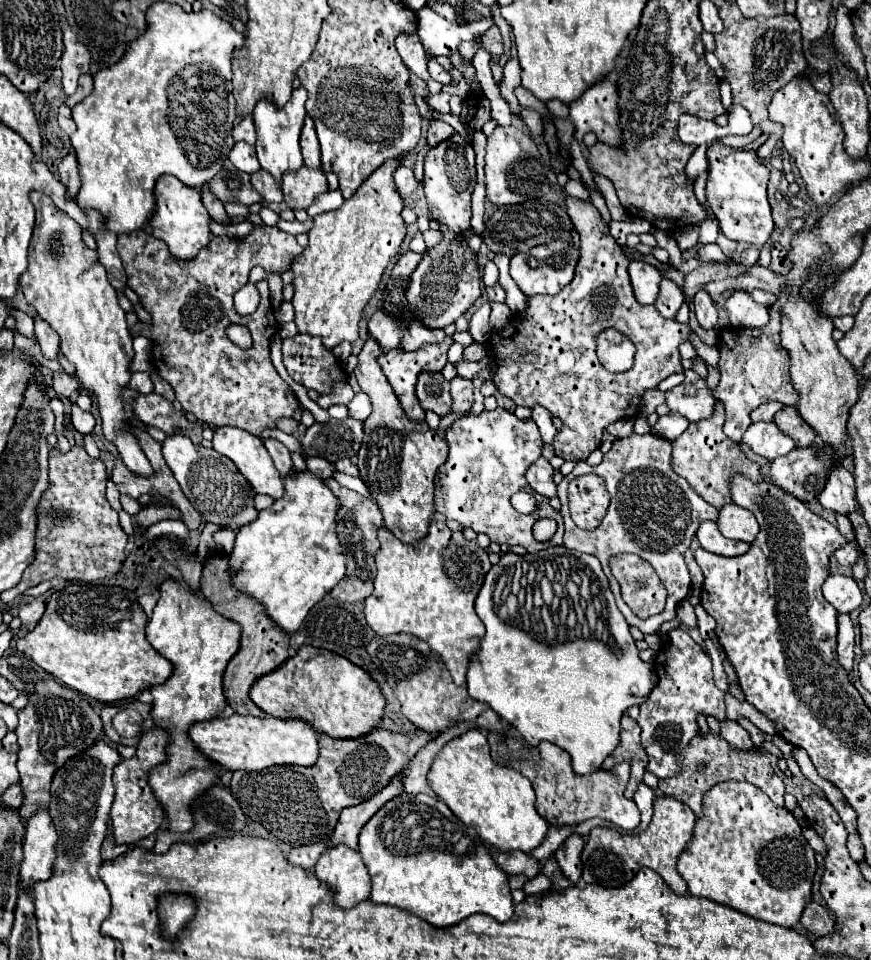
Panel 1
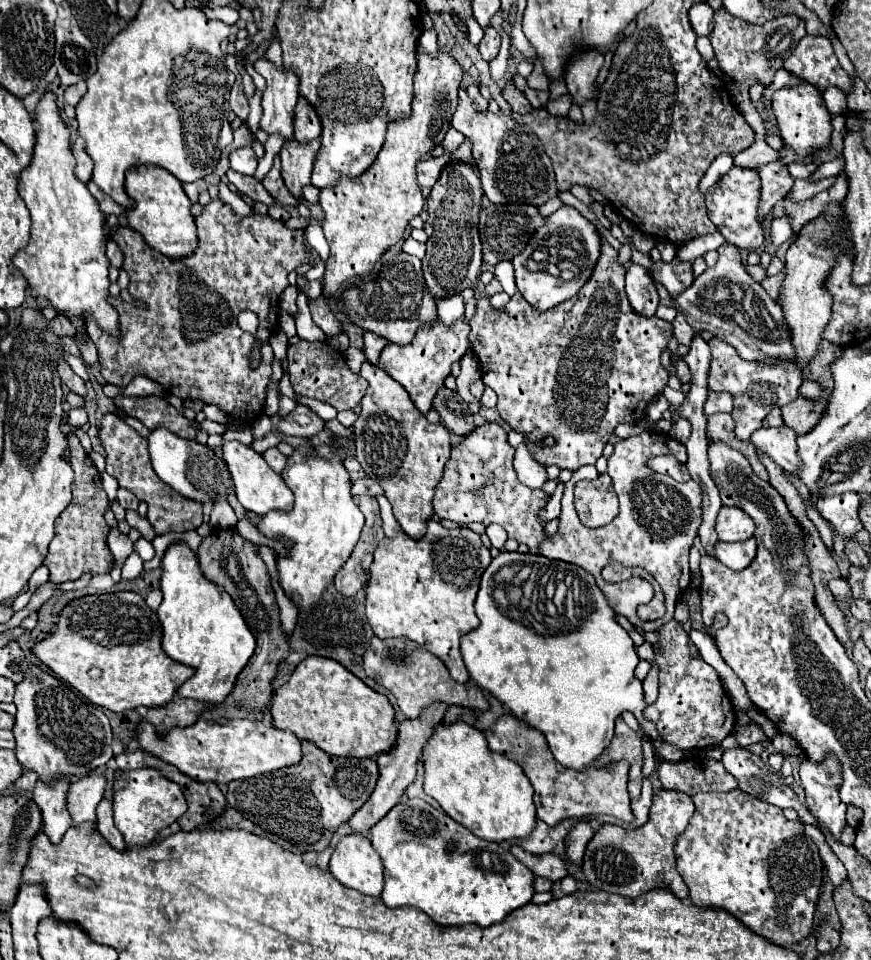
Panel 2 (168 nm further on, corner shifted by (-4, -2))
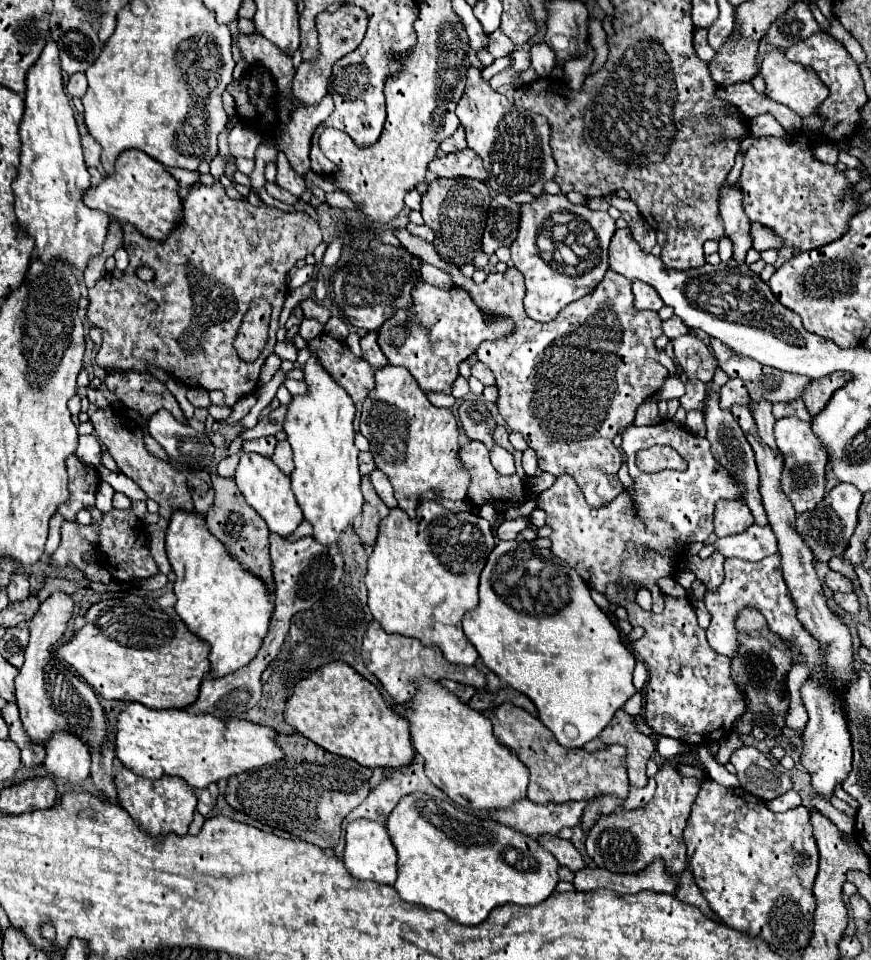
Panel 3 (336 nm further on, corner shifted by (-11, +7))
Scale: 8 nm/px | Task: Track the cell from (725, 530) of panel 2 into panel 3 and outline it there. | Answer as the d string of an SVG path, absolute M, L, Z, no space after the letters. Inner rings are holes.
M722 499L716 503L716 511L714 511L714 527L716 529L714 529L714 533L718 537L742 533L752 523L754 523L754 517L752 517L748 505L744 505L744 501Z

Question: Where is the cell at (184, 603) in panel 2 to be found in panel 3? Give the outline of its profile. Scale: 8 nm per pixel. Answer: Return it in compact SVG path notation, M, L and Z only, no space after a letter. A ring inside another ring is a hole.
M176 513L176 517L172 517L166 531L166 553L172 571L176 573L174 595L178 597L178 601L174 609L180 615L180 619L186 623L188 631L210 645L210 665L212 665L210 673L214 677L224 677L248 665L252 657L256 657L256 653L260 651L260 645L264 641L274 611L274 603L264 583L254 575L250 575L248 571L244 571L240 563L232 559L228 551L224 551L224 545L208 533L204 519L198 517L196 513Z

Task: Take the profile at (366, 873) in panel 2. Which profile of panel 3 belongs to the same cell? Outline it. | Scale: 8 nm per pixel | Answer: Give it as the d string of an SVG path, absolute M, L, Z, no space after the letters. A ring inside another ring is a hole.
M356 819L346 827L346 849L342 857L348 873L360 881L374 881L382 885L394 885L396 881L396 849L384 829L384 825Z

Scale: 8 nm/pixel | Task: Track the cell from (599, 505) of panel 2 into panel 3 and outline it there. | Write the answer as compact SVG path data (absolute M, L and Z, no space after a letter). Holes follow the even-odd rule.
M406 229L396 231L396 237L408 251L420 255L426 263L436 265L442 271L450 273L454 283L460 289L464 289L488 317L506 317L514 321L512 333L504 335L498 341L484 341L476 349L480 363L490 367L496 377L496 387L498 387L496 405L500 415L506 419L512 431L524 435L528 447L536 451L538 467L542 471L548 471L556 477L564 473L572 475L580 485L586 503L590 507L610 505L624 491L624 485L616 475L622 457L618 449L612 445L612 439L634 423L636 409L648 397L652 397L668 377L668 369L658 361L658 349L656 349L656 339L664 335L662 319L658 317L658 313L638 311L634 307L630 279L608 269L600 285L590 295L584 295L580 301L566 305L556 315L554 321L538 323L532 321L524 311L524 279L516 267L508 269L506 273L490 273L484 283L476 285L472 279L466 279L456 265L442 263L442 259L438 257L436 249L430 243L412 237Z

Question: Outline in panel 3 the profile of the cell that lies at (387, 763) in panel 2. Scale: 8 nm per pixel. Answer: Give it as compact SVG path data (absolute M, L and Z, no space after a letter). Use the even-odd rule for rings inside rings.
M442 679L440 685L446 687L448 691L452 691L452 693L456 693L460 697L460 701L464 701L464 703L468 703L470 697L476 693L474 687L468 687L468 685L462 685L462 683L454 683L454 681L448 681L448 679Z

